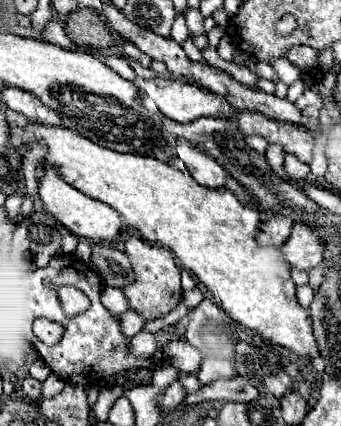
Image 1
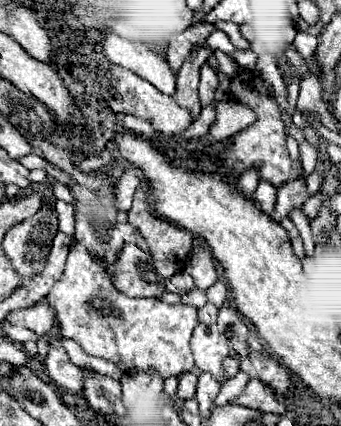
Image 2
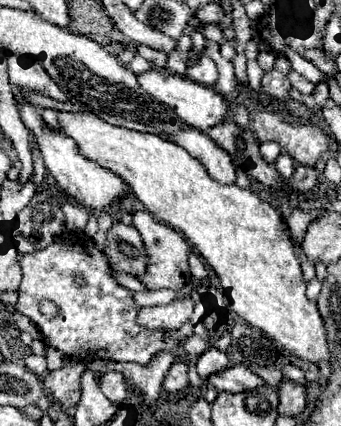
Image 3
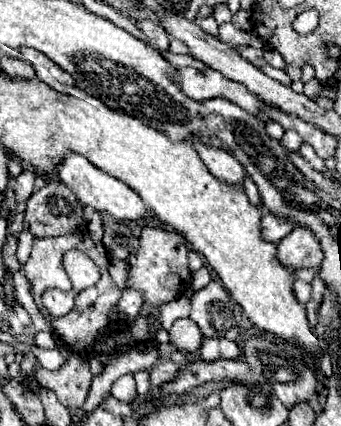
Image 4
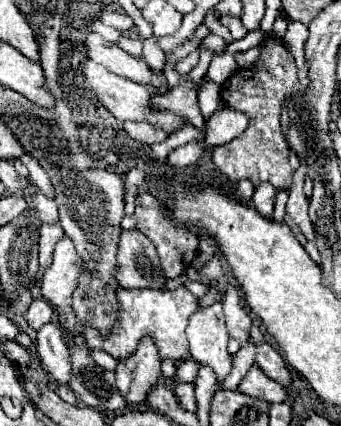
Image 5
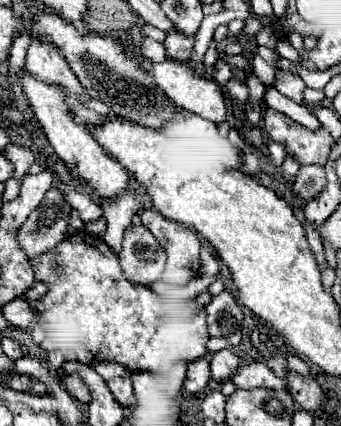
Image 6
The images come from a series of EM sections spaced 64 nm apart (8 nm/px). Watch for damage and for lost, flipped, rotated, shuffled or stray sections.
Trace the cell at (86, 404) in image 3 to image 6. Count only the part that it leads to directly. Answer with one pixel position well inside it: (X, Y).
(105, 413)

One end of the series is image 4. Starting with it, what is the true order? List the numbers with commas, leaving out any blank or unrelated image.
4, 1, 3, 6, 2, 5

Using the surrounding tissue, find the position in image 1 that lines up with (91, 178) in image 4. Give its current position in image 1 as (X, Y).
(74, 206)

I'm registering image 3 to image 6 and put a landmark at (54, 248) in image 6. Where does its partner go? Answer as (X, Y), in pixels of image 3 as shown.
(42, 252)

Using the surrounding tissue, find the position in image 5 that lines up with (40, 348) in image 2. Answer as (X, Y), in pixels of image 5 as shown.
(36, 344)

